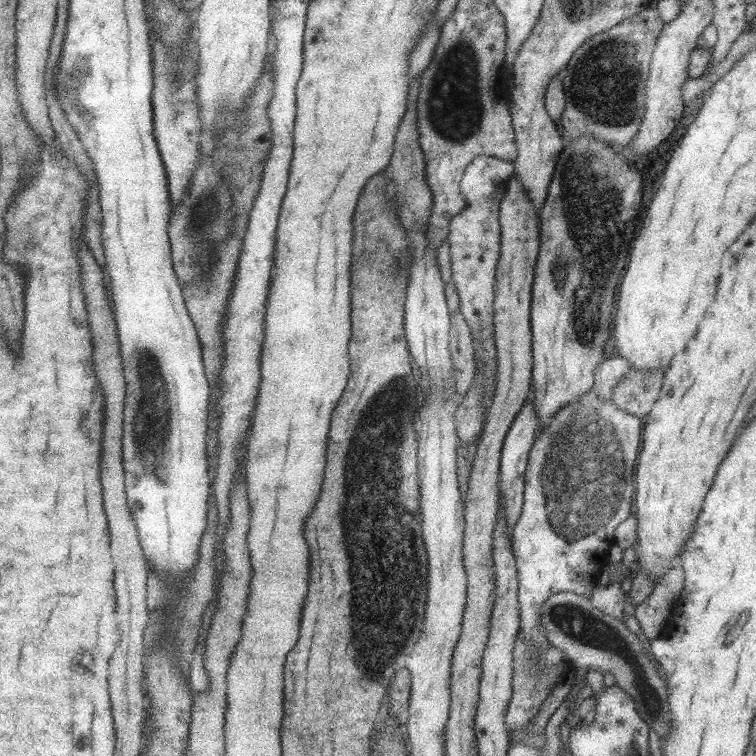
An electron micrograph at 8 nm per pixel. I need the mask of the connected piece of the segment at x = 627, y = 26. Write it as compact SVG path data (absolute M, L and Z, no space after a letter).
M650 6L610 30L588 38L587 42L574 52L568 66L561 73L565 108L559 125L567 139L594 136L596 140L608 142L610 146L618 144L627 148L631 144L647 112L646 83L650 74L652 53L665 24L657 6Z

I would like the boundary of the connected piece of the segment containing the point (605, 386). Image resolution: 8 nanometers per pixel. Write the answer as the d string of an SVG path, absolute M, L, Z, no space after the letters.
M624 357L605 358L600 364L596 364L595 384L591 392L604 400L611 401L610 396L612 396L613 388L621 382L628 370L631 370L630 363Z

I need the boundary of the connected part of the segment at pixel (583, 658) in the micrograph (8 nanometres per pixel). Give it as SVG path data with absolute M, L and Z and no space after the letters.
M571 592L552 594L546 602L542 602L540 623L544 625L544 633L551 646L566 652L572 665L577 668L612 673L616 685L632 696L640 717L658 734L663 743L671 728L672 718L668 688L665 680L659 676L654 664L646 655L636 633L620 619L596 609L589 597Z

